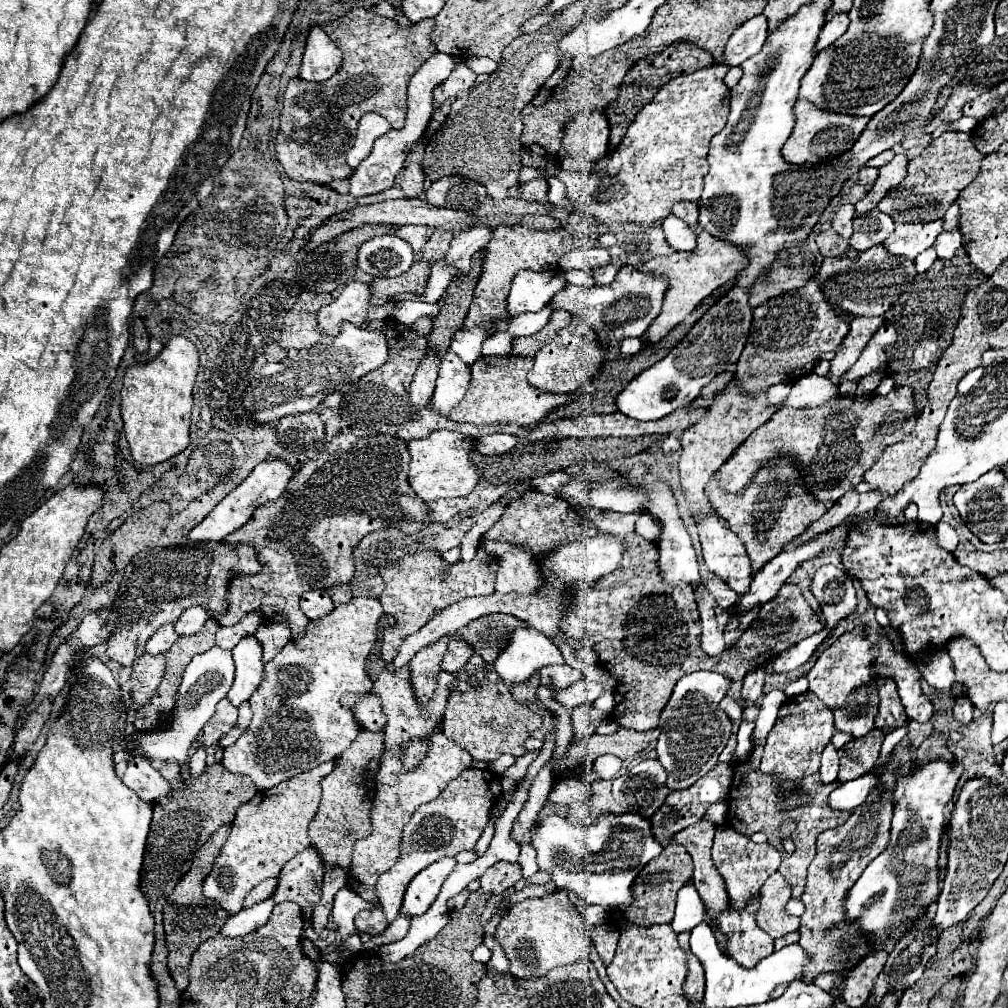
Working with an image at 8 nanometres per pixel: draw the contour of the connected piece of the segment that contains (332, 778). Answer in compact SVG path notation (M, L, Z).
M360 731L350 749L346 749L346 753L336 759L336 769L322 781L322 803L310 823L308 835L312 845L320 849L326 869L334 865L348 869L354 841L370 835L370 805L374 787L372 777L378 771L378 763L382 761L382 749L384 739L380 739L380 733Z

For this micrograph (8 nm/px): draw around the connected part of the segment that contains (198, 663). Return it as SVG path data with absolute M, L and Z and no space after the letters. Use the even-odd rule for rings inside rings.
M212 647L206 653L196 655L188 663L180 689L178 689L178 705L174 709L174 723L170 723L170 727L162 727L158 731L154 729L148 733L138 733L138 731L132 733L126 749L132 755L140 755L140 757L148 757L148 759L186 763L192 741L200 735L202 727L214 715L218 701L222 697L226 697L228 689L232 687L232 681L234 681L234 661L232 661L232 653L228 649Z

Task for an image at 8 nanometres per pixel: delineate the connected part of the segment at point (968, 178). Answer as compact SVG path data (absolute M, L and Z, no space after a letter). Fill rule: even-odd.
M944 133L908 163L904 181L888 191L876 209L888 213L896 223L926 223L942 219L958 193L974 181L982 159L984 153L976 149L970 133Z

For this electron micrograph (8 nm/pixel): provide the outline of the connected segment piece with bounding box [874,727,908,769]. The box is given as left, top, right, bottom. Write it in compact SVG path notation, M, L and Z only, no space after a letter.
M902 727L895 729L885 736L882 743L880 755L876 761L876 765L874 766L875 769L878 769L878 767L882 767L886 764L886 762L891 757L892 750L894 749L896 744L899 743L906 736L907 732L908 730Z

